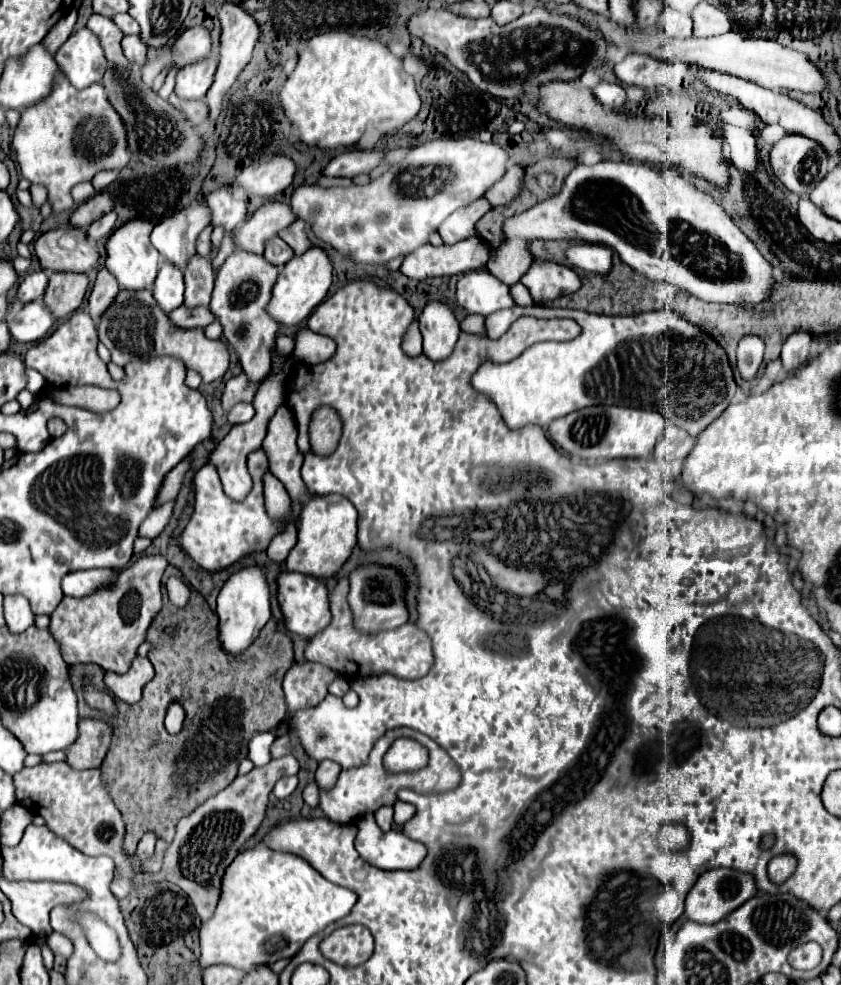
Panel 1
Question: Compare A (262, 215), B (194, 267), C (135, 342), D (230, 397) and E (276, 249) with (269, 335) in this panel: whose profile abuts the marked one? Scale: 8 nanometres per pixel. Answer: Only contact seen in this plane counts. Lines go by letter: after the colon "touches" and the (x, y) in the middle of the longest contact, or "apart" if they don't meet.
A: touches (248, 252)
B: touches (213, 289)
C: touches (225, 342)
D: touches (250, 379)
E: touches (269, 262)

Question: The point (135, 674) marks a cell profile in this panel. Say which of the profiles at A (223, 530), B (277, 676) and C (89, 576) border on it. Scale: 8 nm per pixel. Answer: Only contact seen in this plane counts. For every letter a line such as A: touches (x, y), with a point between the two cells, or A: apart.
A: apart
B: touches (144, 685)
C: apart

